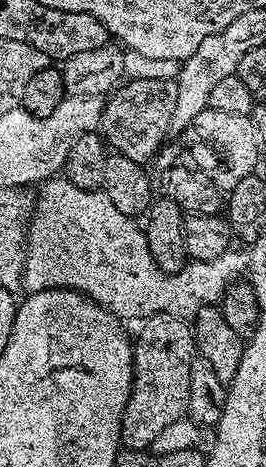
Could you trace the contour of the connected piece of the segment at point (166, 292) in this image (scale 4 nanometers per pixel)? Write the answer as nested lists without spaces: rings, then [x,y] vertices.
[[[53,176],[39,187],[36,211],[30,214],[30,237],[26,242],[22,286],[28,292],[37,290],[79,290],[117,318],[143,320],[152,314],[173,314],[185,320],[195,319],[201,310],[219,303],[224,290],[245,273],[246,258],[229,252],[213,262],[193,262],[180,269],[178,274],[167,274],[158,268],[143,229],[135,226],[129,215],[118,212],[103,190],[74,188],[67,178]]]

